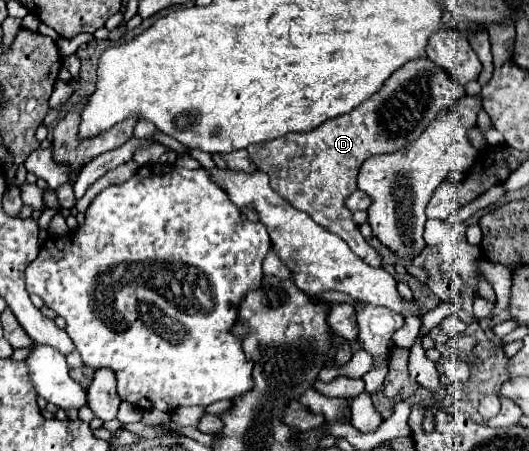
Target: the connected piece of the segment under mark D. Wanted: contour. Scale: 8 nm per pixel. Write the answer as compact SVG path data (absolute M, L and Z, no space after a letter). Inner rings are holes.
M429 57L413 59L399 67L375 95L353 111L327 119L305 133L289 133L281 139L257 143L247 147L247 151L257 169L269 175L273 191L295 209L305 211L315 223L339 235L365 263L381 267L381 255L363 239L359 225L353 221L353 213L345 207L345 199L357 189L357 171L369 155L397 151L397 147L411 143L435 119L441 107L453 107L463 95L465 89L441 65Z

